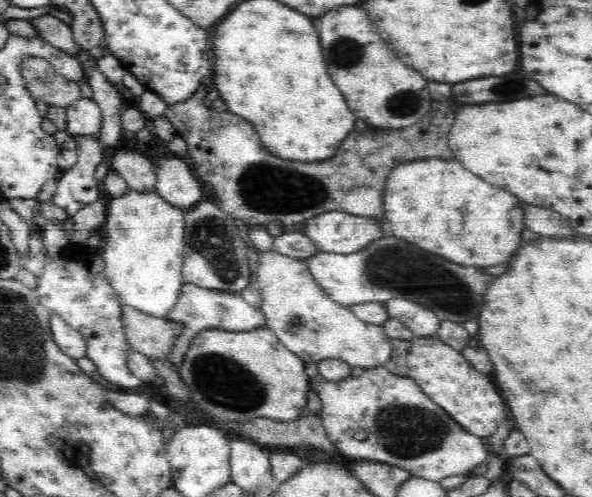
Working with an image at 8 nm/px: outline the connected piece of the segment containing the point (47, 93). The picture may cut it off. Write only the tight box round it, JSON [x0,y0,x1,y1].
[20,57,82,108]

